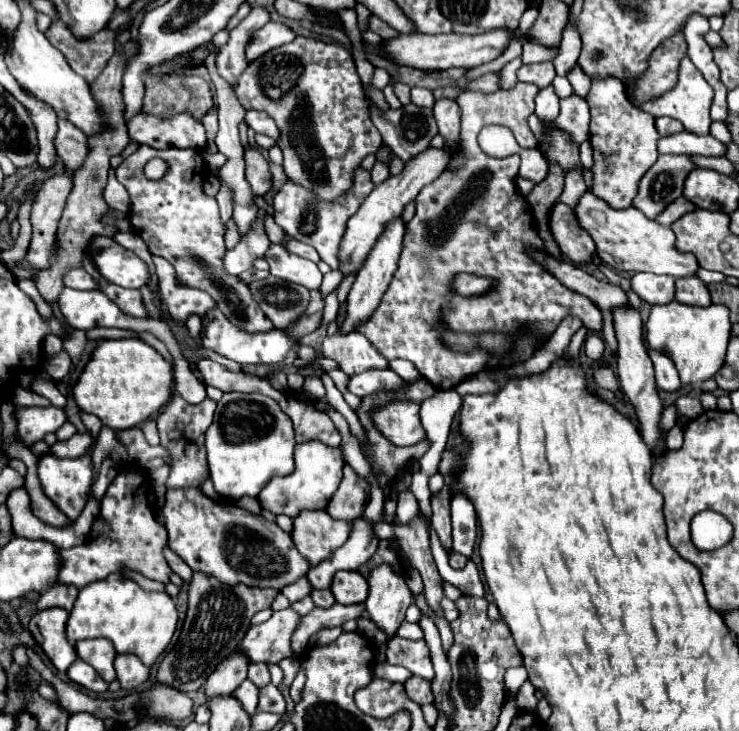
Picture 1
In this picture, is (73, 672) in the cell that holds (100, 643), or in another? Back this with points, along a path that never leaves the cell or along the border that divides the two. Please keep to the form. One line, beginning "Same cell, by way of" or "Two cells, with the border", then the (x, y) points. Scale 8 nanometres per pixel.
Two cells, with the border (78, 657), (93, 666), (99, 673), (99, 676), (109, 683)

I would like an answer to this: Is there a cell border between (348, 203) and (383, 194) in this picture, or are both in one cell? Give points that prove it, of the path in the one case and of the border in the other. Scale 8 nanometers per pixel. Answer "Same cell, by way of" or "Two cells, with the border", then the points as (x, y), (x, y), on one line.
Two cells, with the border (339, 269), (339, 244), (345, 235), (347, 222), (349, 218), (352, 218), (357, 213), (365, 198), (374, 190), (374, 186)

